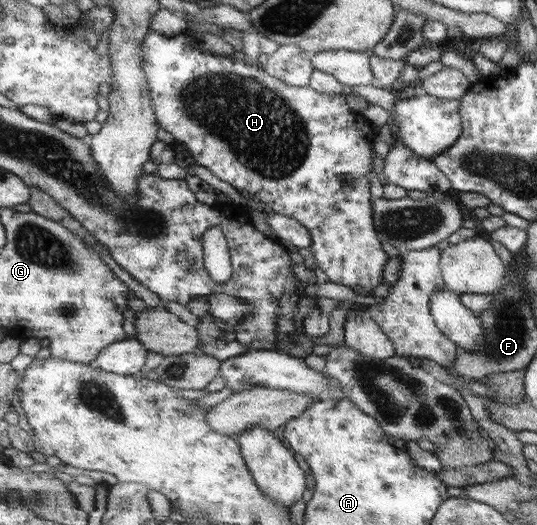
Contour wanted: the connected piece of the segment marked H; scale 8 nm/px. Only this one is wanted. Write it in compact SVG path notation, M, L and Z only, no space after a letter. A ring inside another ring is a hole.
M150 30L150 35L144 41L142 55L145 58L144 72L148 78L148 89L151 90L153 107L156 111L160 126L173 135L174 145L180 143L186 146L188 153L196 158L200 166L212 172L216 177L228 182L237 190L246 190L254 194L258 201L264 202L267 208L285 214L286 216L299 220L312 235L311 249L318 261L318 266L325 272L329 280L333 283L344 285L346 287L363 287L365 292L369 292L372 287L382 283L382 272L386 262L390 260L386 250L382 248L382 240L379 237L379 231L375 227L375 212L372 203L372 194L370 194L370 174L374 170L374 144L376 128L370 125L364 115L352 111L348 108L346 94L324 94L312 89L310 86L305 88L296 88L288 83L274 78L263 68L250 66L239 62L233 57L224 55L209 54L194 42L190 33L183 33L178 37L166 37L158 32Z

